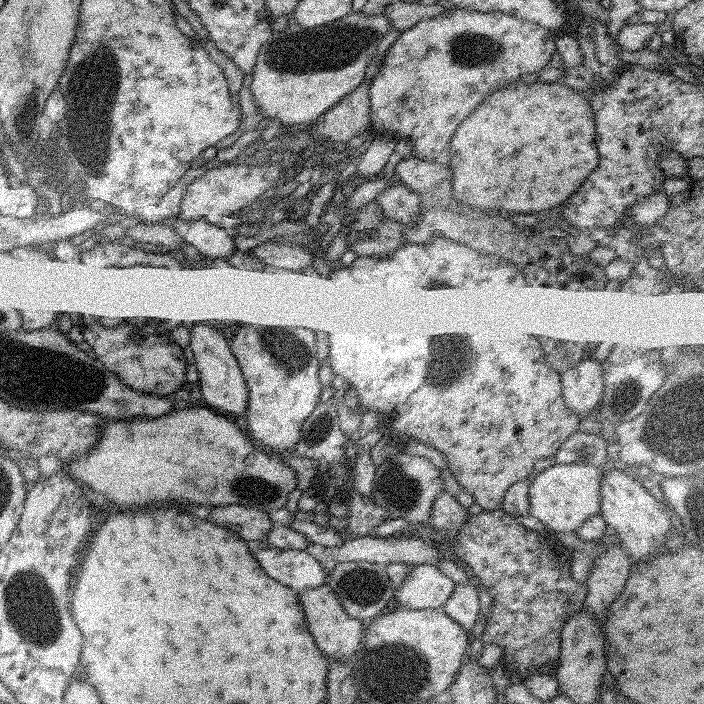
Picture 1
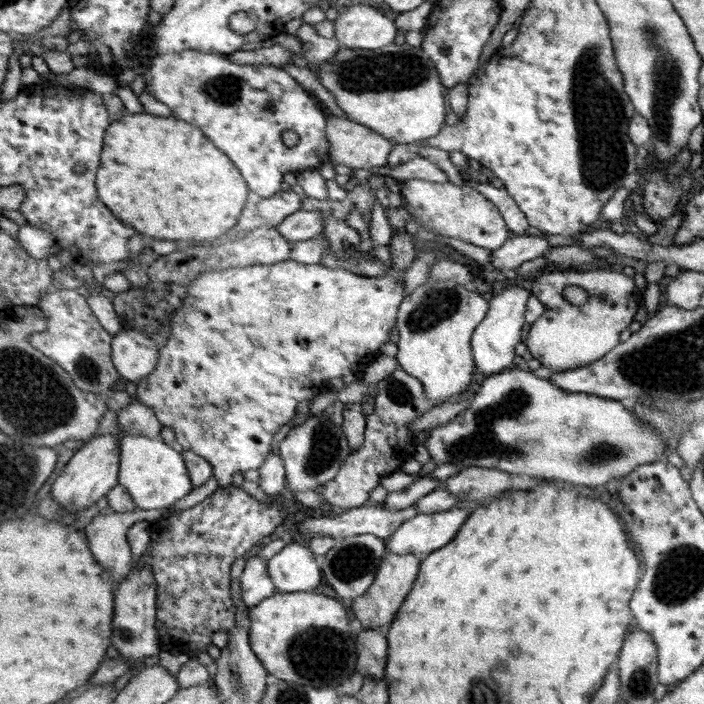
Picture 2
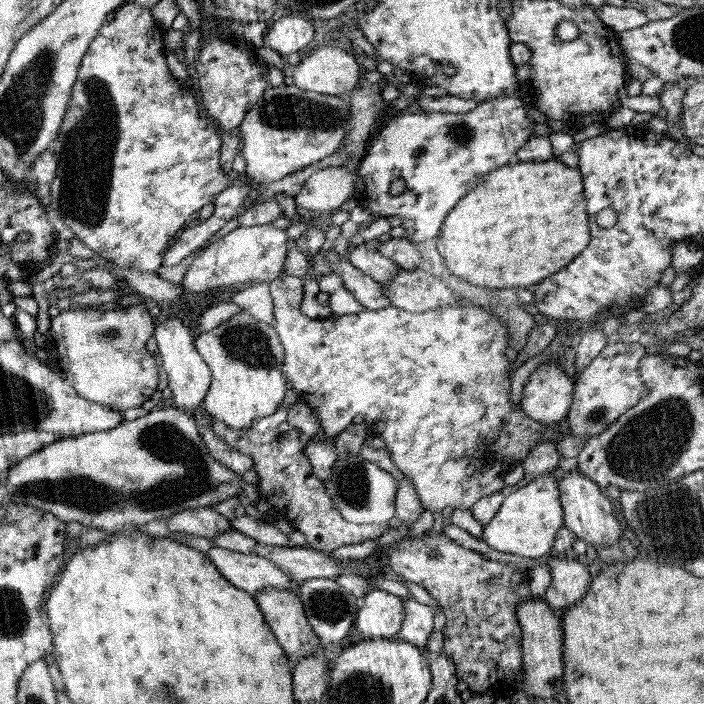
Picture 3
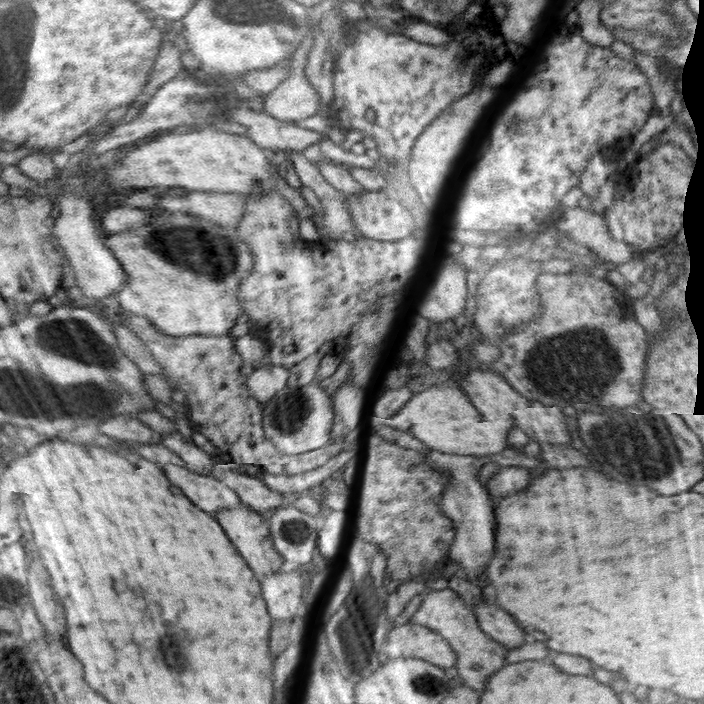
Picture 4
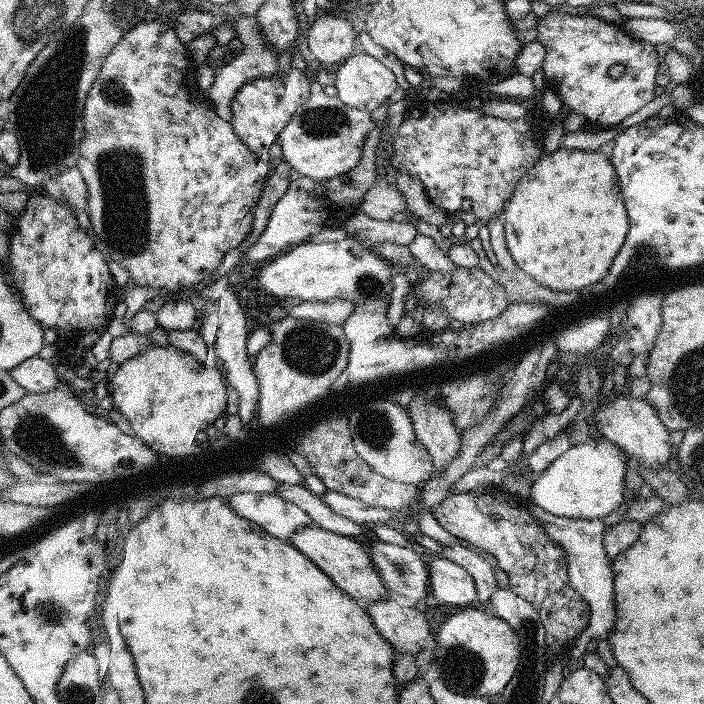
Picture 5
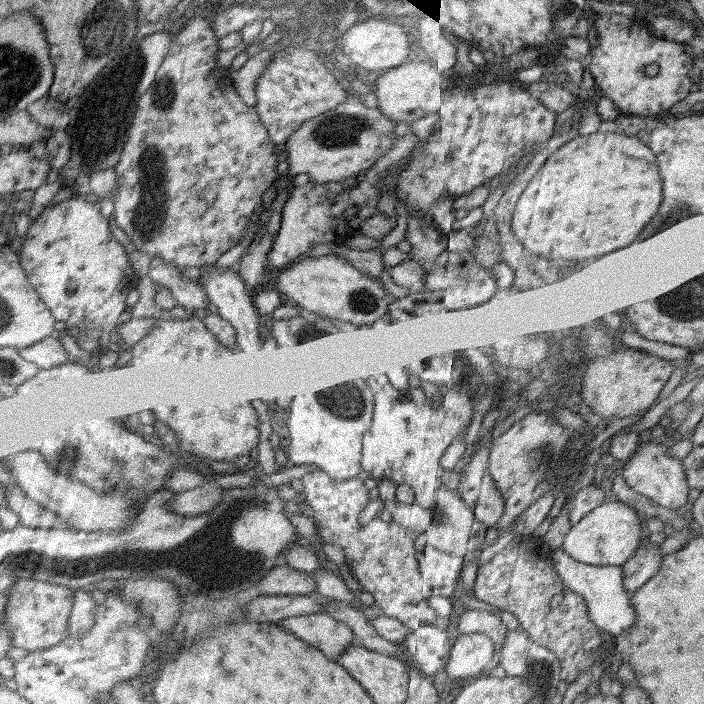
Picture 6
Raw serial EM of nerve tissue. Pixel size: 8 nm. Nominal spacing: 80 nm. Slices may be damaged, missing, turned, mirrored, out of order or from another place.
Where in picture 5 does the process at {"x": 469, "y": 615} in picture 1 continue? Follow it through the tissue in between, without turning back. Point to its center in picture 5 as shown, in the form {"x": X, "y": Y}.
{"x": 483, "y": 573}

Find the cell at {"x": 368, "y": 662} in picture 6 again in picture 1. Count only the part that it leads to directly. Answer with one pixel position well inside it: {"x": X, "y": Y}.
{"x": 338, "y": 636}

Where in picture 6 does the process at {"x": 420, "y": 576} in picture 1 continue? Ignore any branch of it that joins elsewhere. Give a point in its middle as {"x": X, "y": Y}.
{"x": 470, "y": 655}

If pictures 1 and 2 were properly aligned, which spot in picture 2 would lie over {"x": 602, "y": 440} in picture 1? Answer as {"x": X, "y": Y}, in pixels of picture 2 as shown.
{"x": 113, "y": 415}

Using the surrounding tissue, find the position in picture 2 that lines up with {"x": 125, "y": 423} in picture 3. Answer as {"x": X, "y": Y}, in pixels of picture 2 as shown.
{"x": 558, "y": 383}

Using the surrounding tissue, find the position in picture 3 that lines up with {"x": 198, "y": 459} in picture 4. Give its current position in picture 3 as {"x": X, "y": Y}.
{"x": 261, "y": 533}

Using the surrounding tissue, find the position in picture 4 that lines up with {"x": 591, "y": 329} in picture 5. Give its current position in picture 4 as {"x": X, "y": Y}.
{"x": 442, "y": 295}

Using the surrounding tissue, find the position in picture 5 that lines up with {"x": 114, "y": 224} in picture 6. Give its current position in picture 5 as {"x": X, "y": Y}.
{"x": 89, "y": 226}

